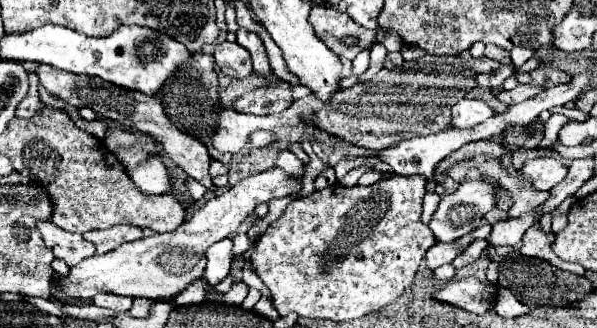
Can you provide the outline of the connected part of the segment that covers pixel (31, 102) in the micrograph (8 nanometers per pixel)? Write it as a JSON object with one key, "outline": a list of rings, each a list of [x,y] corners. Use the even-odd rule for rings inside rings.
{"outline":[[[30,71],[28,79],[30,79],[30,91],[24,97],[24,101],[18,105],[18,111],[16,111],[18,117],[32,117],[34,111],[42,105],[40,95],[38,95],[38,73],[36,71]]]}

